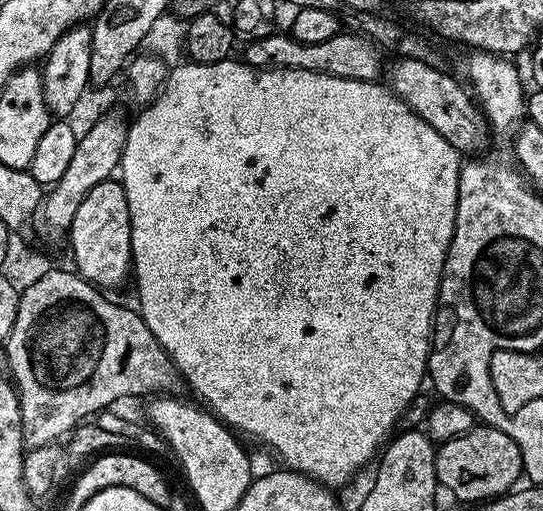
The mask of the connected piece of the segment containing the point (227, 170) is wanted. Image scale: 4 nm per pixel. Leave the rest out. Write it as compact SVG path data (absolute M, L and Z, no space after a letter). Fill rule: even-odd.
M230 57L218 63L194 63L184 61L177 68L170 70L165 76L164 84L155 98L144 108L145 111L134 123L128 124L129 132L123 149L123 157L119 168L119 181L127 193L127 205L131 217L131 245L133 246L132 274L137 275L137 299L141 302L139 313L155 333L159 345L169 355L169 360L177 367L178 372L189 387L198 395L198 400L207 404L208 410L218 416L222 423L230 425L238 432L246 431L257 439L262 439L271 450L277 451L286 468L299 471L302 475L316 479L330 489L338 489L373 454L378 454L379 448L390 438L389 430L398 426L403 412L409 404L418 398L421 382L426 382L431 350L431 336L433 334L433 320L437 309L437 293L441 290L441 276L445 269L445 258L451 245L451 237L455 229L457 216L457 198L459 197L459 177L461 176L462 156L457 148L451 146L423 117L419 117L395 92L384 82L368 83L367 81L351 81L343 77L331 77L327 73L311 73L307 69L267 69L261 71L258 67L248 67L244 61Z

